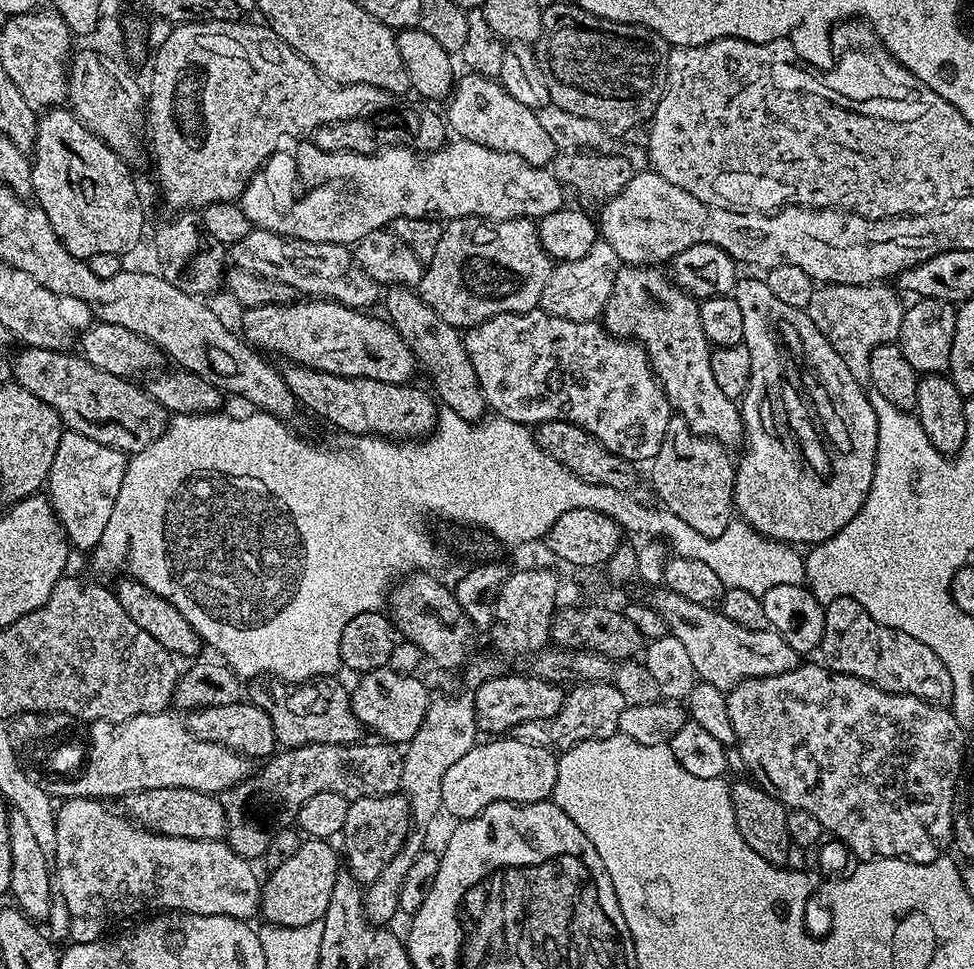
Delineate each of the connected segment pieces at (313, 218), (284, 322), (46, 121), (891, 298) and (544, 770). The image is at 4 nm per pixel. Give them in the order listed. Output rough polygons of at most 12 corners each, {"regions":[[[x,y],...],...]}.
{"regions":[[[454,140],[281,150],[242,207],[262,230],[357,245],[398,218],[522,220],[565,207],[518,154]],[[325,298],[250,308],[242,335],[319,372],[406,384],[412,345]],[[64,106],[36,126],[35,203],[79,260],[144,232],[133,169]],[[820,284],[807,314],[860,382],[900,338],[901,293]],[[515,738],[477,743],[442,786],[468,820],[499,800],[551,797],[553,749]]]}

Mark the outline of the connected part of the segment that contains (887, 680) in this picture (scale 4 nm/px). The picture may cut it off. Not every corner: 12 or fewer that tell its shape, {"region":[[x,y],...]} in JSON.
{"region":[[854,598],[826,605],[818,656],[883,692],[953,699],[926,642]]}

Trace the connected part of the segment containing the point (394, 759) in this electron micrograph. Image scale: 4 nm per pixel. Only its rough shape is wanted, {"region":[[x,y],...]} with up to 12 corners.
{"region":[[391,742],[277,751],[223,801],[228,847],[259,861],[314,794],[399,793]]}

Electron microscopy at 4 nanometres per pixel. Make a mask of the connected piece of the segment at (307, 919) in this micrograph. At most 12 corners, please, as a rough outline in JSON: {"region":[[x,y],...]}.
{"region":[[308,838],[262,884],[262,916],[278,927],[325,919],[340,860]]}

